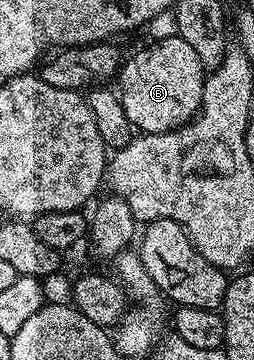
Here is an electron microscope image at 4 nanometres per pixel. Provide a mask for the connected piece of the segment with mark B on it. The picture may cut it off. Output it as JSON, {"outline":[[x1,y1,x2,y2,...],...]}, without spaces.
{"outline":[[181,36,153,41,146,46,129,59,127,57,121,65,116,80,118,95,133,129,142,134,164,133,187,124,200,111,206,69,198,54,191,48,190,42,186,42]]}

